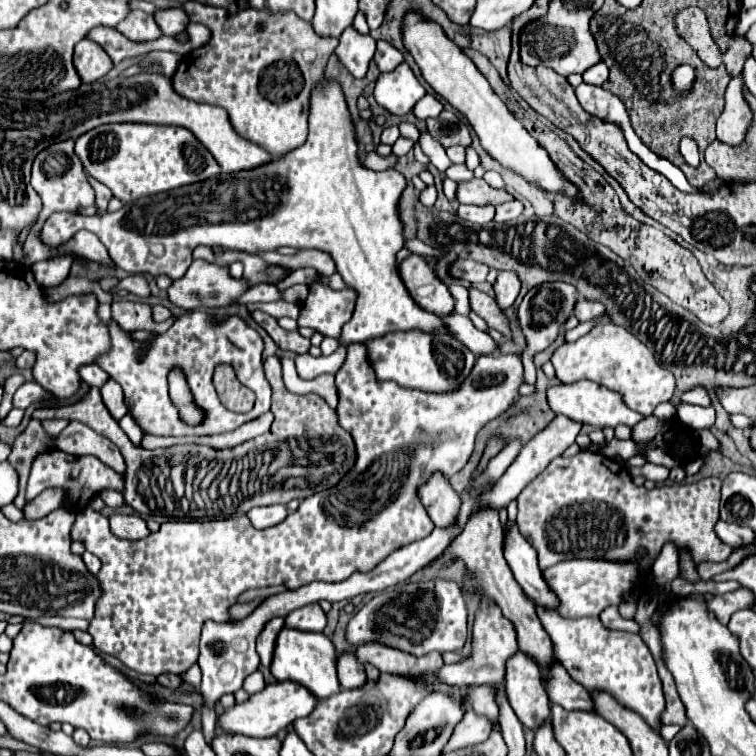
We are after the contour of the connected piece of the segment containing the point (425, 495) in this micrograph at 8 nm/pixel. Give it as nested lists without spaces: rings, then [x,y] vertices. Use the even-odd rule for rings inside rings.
[[[431,474],[423,484],[419,484],[417,494],[435,526],[449,526],[455,520],[461,500],[449,478],[443,478],[443,474]]]

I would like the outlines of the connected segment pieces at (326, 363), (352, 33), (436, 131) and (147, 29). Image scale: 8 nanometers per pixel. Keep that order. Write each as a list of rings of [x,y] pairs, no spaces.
[[[341,346],[339,350],[335,350],[335,354],[331,354],[329,357],[315,358],[298,355],[295,358],[297,374],[304,380],[313,379],[319,374],[325,374],[325,372],[335,374],[345,360],[345,350],[347,350],[347,346]]]
[[[353,26],[343,30],[339,38],[339,46],[335,48],[339,60],[355,78],[365,76],[367,66],[373,60],[373,52],[375,52],[375,40],[369,34],[357,32]]]
[[[443,110],[437,118],[427,118],[427,130],[445,148],[455,146],[455,144],[461,144],[461,146],[471,144],[467,126],[453,112],[447,112],[447,110]]]
[[[131,10],[131,14],[123,22],[119,22],[117,28],[121,34],[125,34],[127,38],[131,38],[135,42],[155,40],[161,36],[161,30],[155,24],[153,16],[141,12],[141,10]]]

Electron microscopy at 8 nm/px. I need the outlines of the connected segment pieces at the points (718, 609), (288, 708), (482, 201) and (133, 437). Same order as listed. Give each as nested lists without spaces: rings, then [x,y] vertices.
[[[735,590],[735,592],[729,592],[729,594],[723,594],[723,596],[713,596],[711,602],[707,604],[709,612],[713,612],[717,616],[717,620],[721,624],[727,624],[731,614],[741,610],[741,608],[749,608],[753,604],[753,596],[751,592],[747,590]]]
[[[275,682],[267,684],[261,692],[249,696],[245,702],[235,704],[233,708],[225,710],[219,716],[219,728],[227,734],[243,734],[251,738],[271,738],[281,728],[289,726],[293,720],[307,716],[315,708],[317,700],[315,696],[305,690],[303,686],[297,686],[295,682]]]
[[[473,178],[469,182],[459,182],[457,200],[461,204],[475,204],[475,206],[487,206],[487,204],[491,204],[491,206],[497,206],[497,204],[513,200],[513,196],[507,190],[491,188],[485,180]]]
[[[125,414],[121,420],[119,420],[119,426],[123,428],[123,432],[129,436],[131,442],[135,442],[135,446],[141,446],[141,428],[135,424],[135,420]]]

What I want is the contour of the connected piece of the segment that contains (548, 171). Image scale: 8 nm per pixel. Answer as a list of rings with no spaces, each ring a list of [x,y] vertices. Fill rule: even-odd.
[[[405,14],[403,16],[403,46],[415,58],[427,84],[469,120],[469,124],[473,126],[475,134],[481,140],[483,150],[491,158],[495,158],[501,166],[513,170],[515,174],[525,178],[525,182],[537,186],[543,192],[563,194],[571,202],[581,202],[579,188],[559,172],[559,168],[551,162],[547,150],[539,146],[539,142],[509,112],[505,102],[491,90],[483,74],[479,74],[471,58],[467,58],[463,50],[453,40],[447,38],[447,34],[437,22],[431,22],[431,20],[423,22],[419,14]]]

